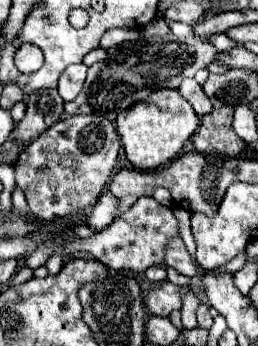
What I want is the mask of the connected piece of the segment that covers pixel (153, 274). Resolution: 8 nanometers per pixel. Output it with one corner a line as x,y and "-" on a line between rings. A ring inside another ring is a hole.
152,266
144,272
144,276
146,276
146,280
150,280
154,284
160,284
160,282
166,280
166,270
162,266

